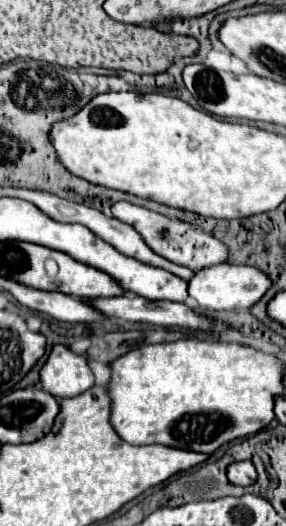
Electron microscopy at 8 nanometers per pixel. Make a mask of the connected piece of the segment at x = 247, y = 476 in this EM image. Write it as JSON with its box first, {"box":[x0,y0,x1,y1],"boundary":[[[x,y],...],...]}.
{"box":[228,461,256,485],"boundary":[[[240,461],[240,463],[230,463],[228,465],[228,481],[234,485],[250,485],[256,481],[256,469],[252,461]]]}

